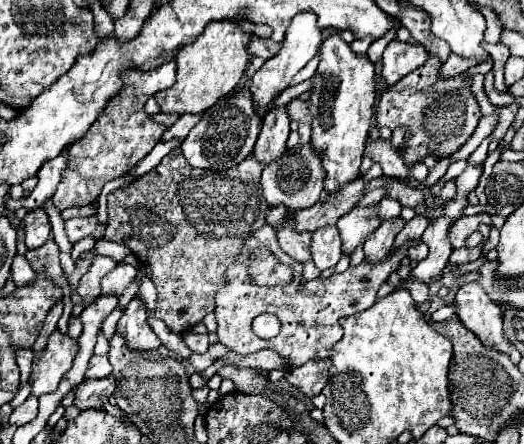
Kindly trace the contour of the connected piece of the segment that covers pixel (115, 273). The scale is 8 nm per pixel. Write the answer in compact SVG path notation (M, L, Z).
M118 263L116 269L112 269L108 275L102 277L102 293L116 291L120 295L134 277L136 277L136 267L126 265L126 263Z

